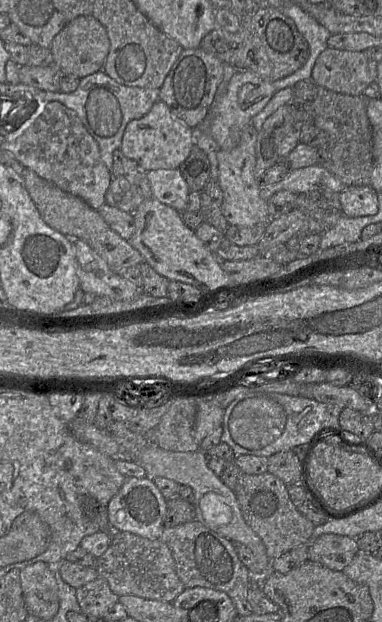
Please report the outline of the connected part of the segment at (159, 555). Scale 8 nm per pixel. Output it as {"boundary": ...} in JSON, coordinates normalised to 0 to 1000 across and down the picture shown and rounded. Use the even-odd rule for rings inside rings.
{"boundary":[[[293,852],[288,876],[254,897],[251,916],[257,928],[277,931],[291,950],[312,960],[351,957],[453,969],[484,947],[442,879],[416,867],[393,868],[340,855]]]}

